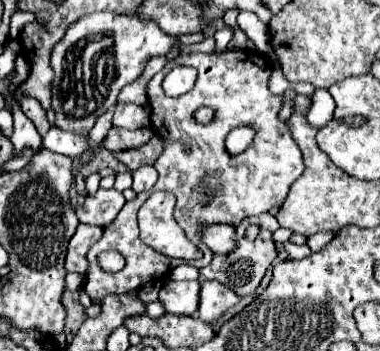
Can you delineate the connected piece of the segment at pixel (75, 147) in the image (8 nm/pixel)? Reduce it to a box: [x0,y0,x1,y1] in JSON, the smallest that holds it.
[42,129,88,157]

